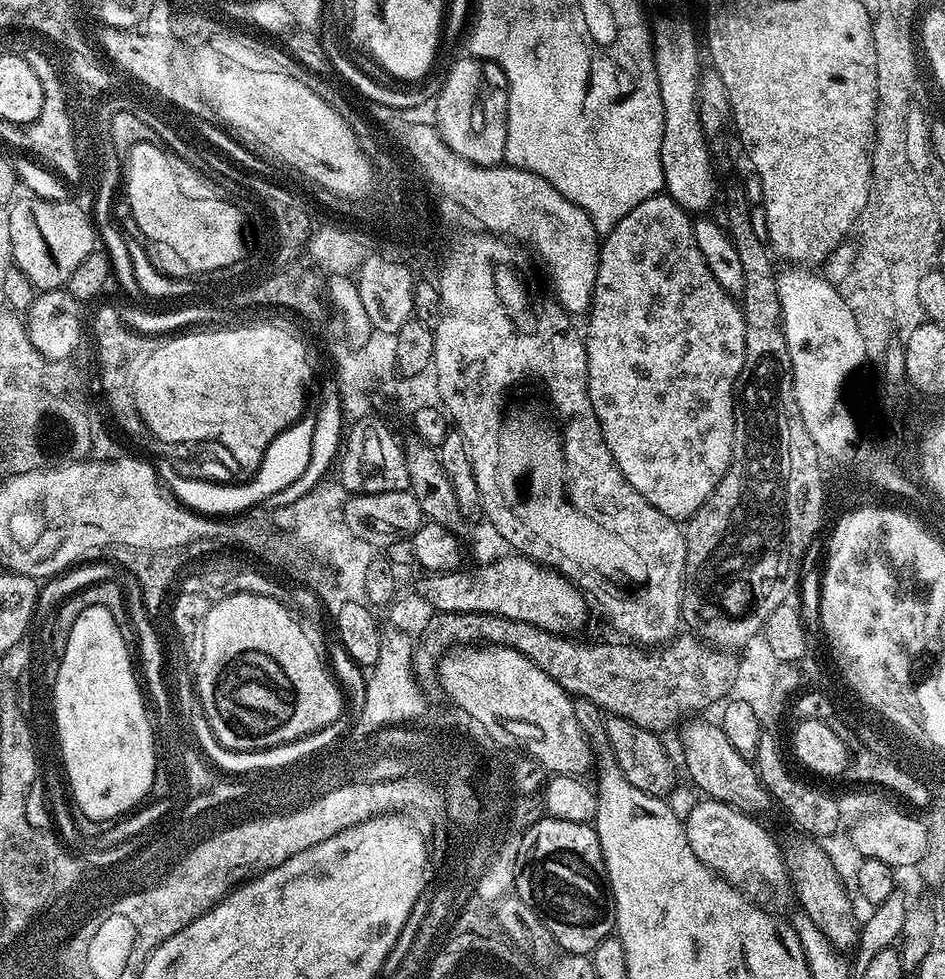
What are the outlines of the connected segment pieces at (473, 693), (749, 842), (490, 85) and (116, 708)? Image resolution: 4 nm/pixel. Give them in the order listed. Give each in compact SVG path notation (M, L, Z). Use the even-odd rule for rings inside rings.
M493 646L452 650L439 663L438 680L447 685L448 692L456 698L459 705L470 709L472 715L480 717L485 723L490 723L492 730L504 731L513 745L524 744L525 750L541 764L539 767L545 773L584 778L587 777L587 772L593 771L594 749L578 722L572 705L573 697L518 650Z
M700 798L683 821L690 850L698 854L711 872L743 892L756 907L781 914L794 904L794 885L788 876L788 867L784 865L784 852L776 845L775 838L759 824L759 819L717 800Z
M475 58L460 60L448 76L443 77L441 92L434 100L436 117L434 123L440 130L440 137L462 158L466 158L475 164L481 164L487 168L499 165L504 158L504 147L508 137L508 93L502 83L502 76L495 67L486 66L485 61Z
M90 606L78 616L70 630L69 640L59 653L64 668L59 671L60 688L56 691L56 705L60 707L58 730L64 732L67 770L72 772L74 792L71 799L76 808L80 807L81 814L85 816L83 819L88 822L115 821L139 809L149 799L155 778L153 721L137 669L132 669L134 656L132 652L132 656L128 653L120 624L121 621L111 615L106 607Z

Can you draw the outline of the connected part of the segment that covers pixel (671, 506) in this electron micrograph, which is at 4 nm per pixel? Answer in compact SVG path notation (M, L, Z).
M657 194L646 198L646 202L638 202L630 214L626 214L603 237L600 245L600 261L598 262L598 278L594 282L592 307L587 315L588 336L583 337L584 349L588 355L588 393L594 406L594 414L600 420L600 429L604 435L618 470L662 514L677 522L687 521L714 494L718 482L732 465L732 452L736 449L738 435L738 385L744 376L744 355L746 354L746 326L744 315L737 297L718 286L718 278L710 274L710 266L706 266L706 258L702 258L702 250L698 250L698 242L694 242L692 229L693 217L684 211L684 207L674 202L667 194Z

